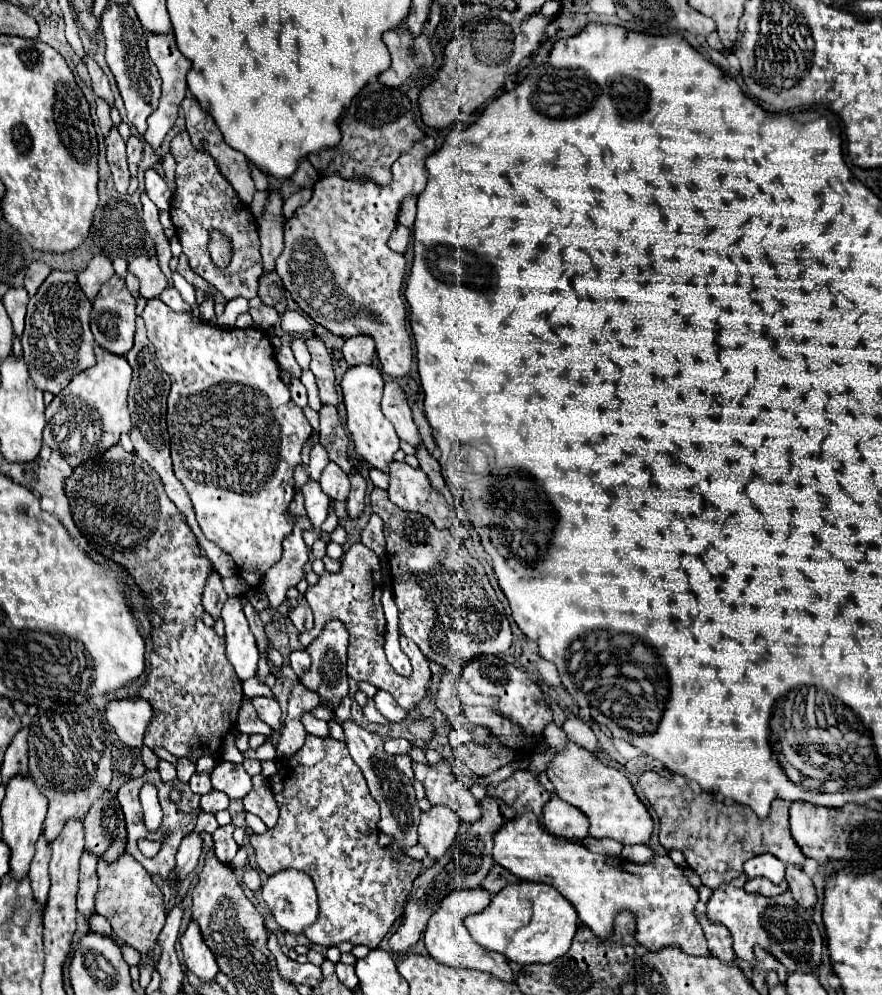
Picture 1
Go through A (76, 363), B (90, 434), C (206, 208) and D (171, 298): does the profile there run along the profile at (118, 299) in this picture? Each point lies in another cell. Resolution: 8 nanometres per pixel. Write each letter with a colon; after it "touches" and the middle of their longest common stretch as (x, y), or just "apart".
A: touches (89, 324)
B: touches (109, 351)
C: apart
D: apart

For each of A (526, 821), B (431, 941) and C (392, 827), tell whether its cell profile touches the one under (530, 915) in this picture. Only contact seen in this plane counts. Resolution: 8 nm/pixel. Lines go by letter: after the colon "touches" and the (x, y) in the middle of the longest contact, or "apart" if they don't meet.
A: touches (558, 893)
B: touches (479, 943)
C: apart

